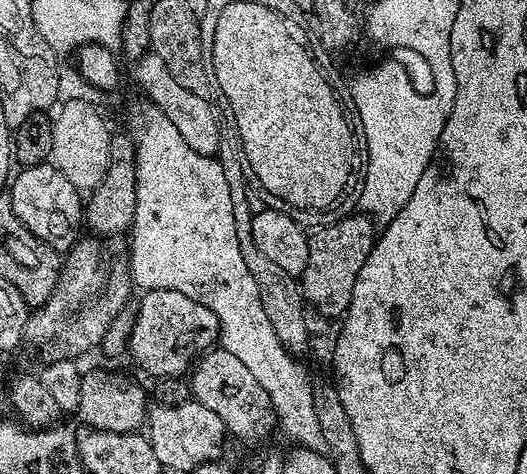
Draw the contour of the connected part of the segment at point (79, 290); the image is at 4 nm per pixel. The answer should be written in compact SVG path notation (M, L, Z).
M78 239L74 247L65 253L58 281L48 302L44 302L27 315L22 339L25 347L30 347L39 356L42 364L51 364L57 360L77 361L78 356L92 351L93 348L97 349L102 343L108 326L127 307L126 302L130 298L130 288L132 289L132 277L127 261L123 257L121 260L118 256L110 259L109 250L98 241L101 239L90 239L94 240Z

